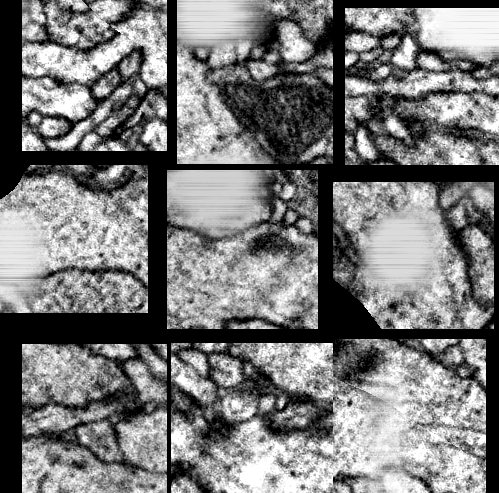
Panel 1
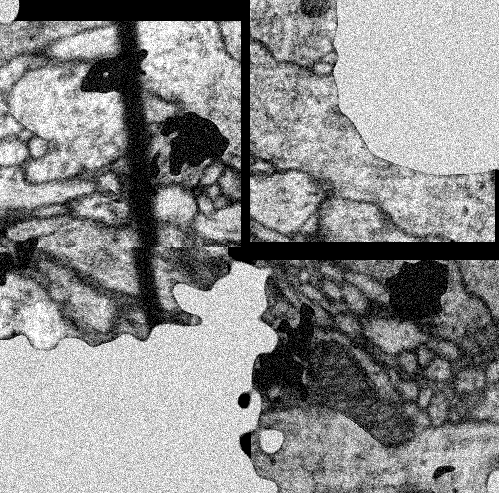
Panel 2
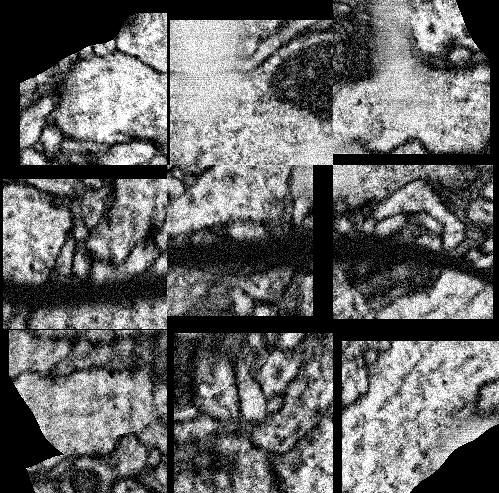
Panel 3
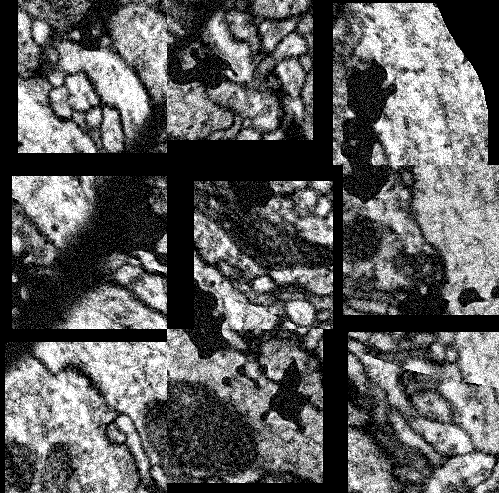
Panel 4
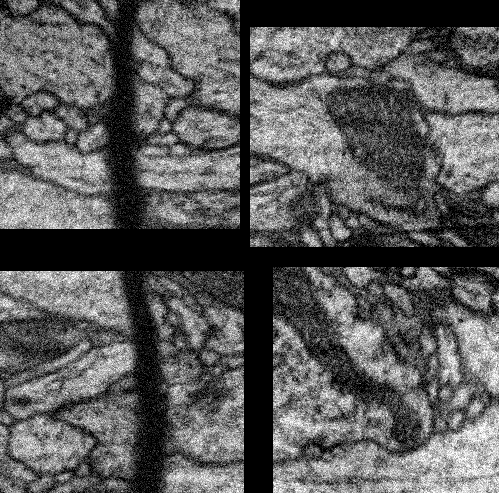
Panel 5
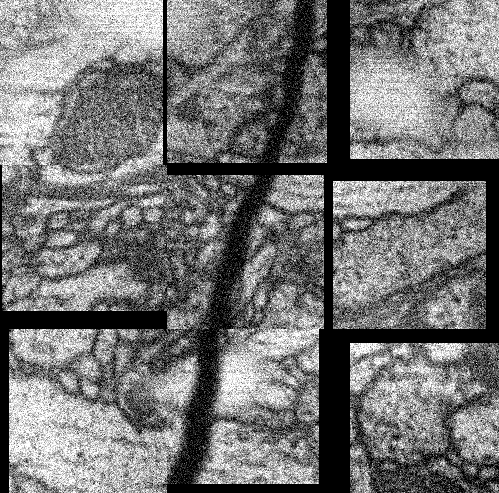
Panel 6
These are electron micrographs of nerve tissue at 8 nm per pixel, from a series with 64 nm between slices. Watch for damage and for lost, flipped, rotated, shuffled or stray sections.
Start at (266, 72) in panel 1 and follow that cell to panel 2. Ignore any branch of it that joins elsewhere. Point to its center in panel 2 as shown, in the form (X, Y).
(408, 391)

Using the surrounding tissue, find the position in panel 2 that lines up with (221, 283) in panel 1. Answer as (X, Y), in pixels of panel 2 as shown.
(197, 83)

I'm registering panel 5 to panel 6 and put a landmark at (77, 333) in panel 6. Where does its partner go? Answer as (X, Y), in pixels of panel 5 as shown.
(474, 349)

